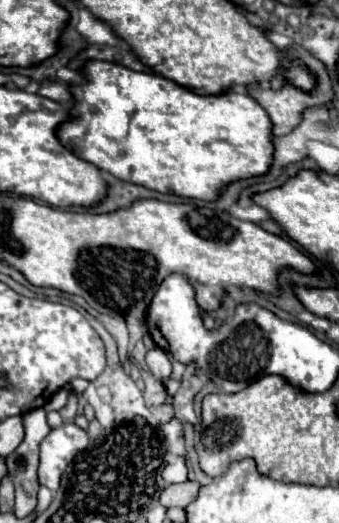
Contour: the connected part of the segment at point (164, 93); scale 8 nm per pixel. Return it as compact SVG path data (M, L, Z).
M88 61L84 73L86 85L72 87L76 105L70 109L72 119L58 129L58 137L78 157L112 173L120 181L188 199L216 201L228 185L270 171L274 163L270 117L266 117L266 111L250 95L228 91L202 97L162 75L138 73L108 61Z

